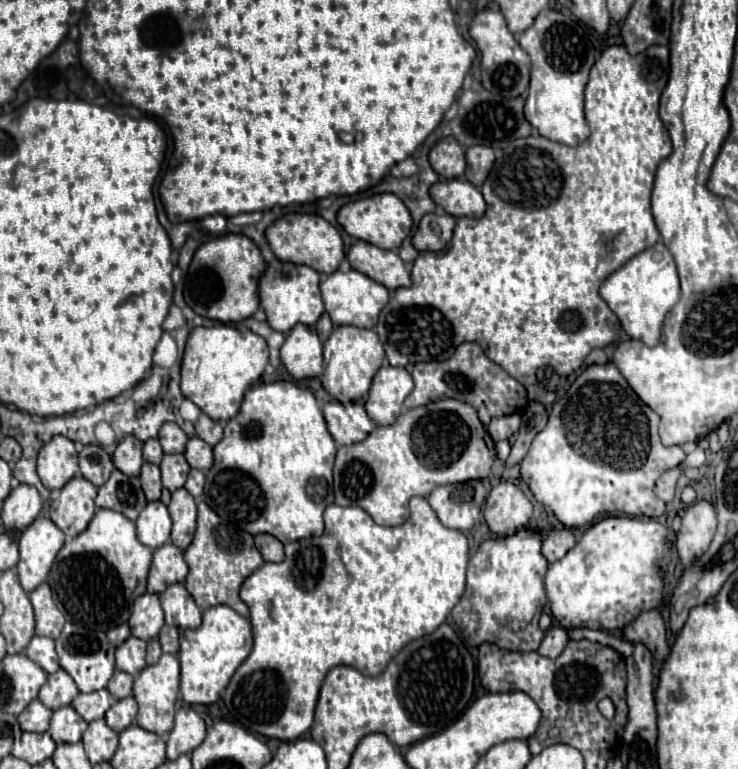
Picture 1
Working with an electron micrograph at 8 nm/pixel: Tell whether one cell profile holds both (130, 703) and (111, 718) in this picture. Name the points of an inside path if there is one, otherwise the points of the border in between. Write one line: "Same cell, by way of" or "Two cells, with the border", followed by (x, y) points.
Same cell, by way of (128, 707), (123, 722)

